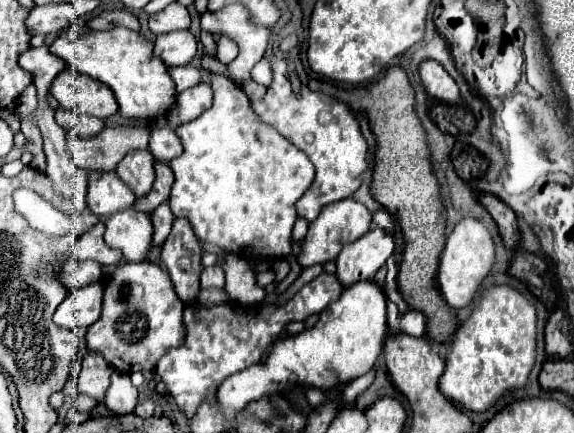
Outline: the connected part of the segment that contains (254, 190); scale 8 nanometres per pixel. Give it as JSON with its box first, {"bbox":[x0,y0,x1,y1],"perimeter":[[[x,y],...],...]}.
{"bbox":[169,75,315,253],"perimeter":[[[211,75],[213,105],[203,111],[195,121],[177,127],[179,137],[183,139],[183,153],[169,161],[175,173],[175,185],[169,197],[169,205],[175,217],[187,217],[201,239],[201,243],[217,245],[221,251],[231,253],[271,253],[283,251],[291,253],[291,233],[297,221],[295,203],[303,195],[313,177],[315,169],[307,155],[303,155],[291,141],[281,133],[259,121],[251,103],[241,87],[231,83],[227,77]]]}

